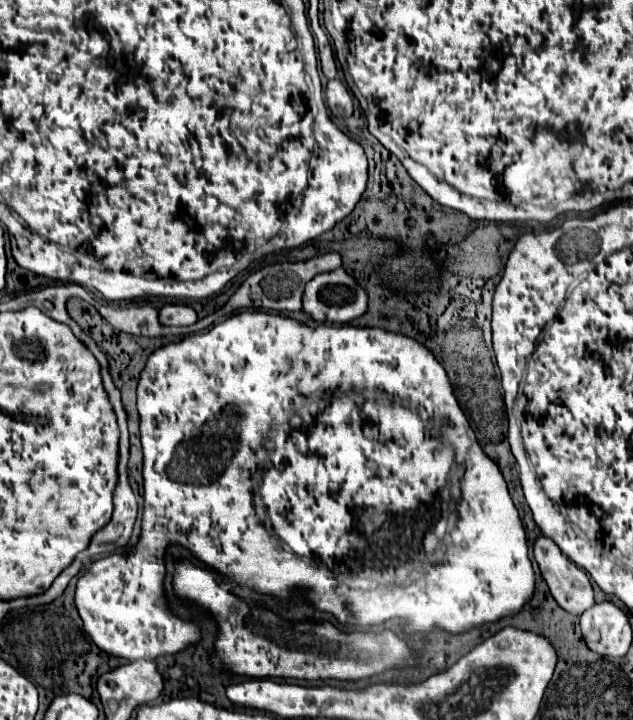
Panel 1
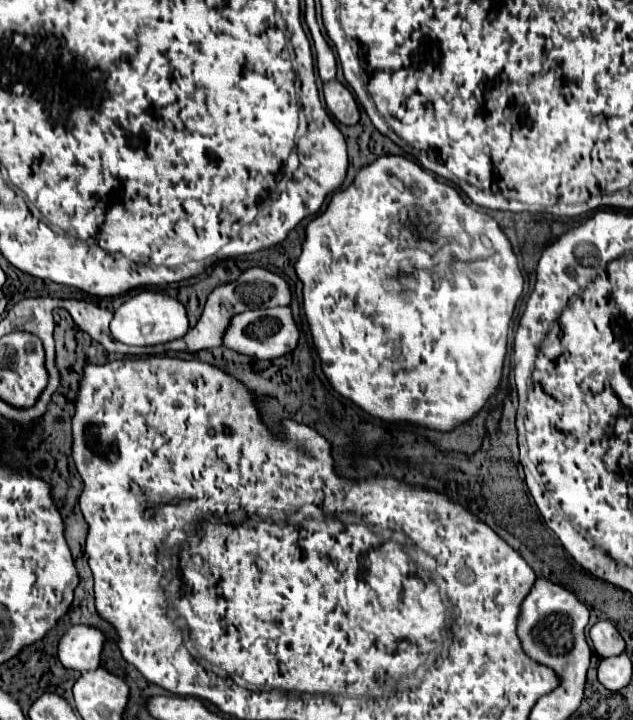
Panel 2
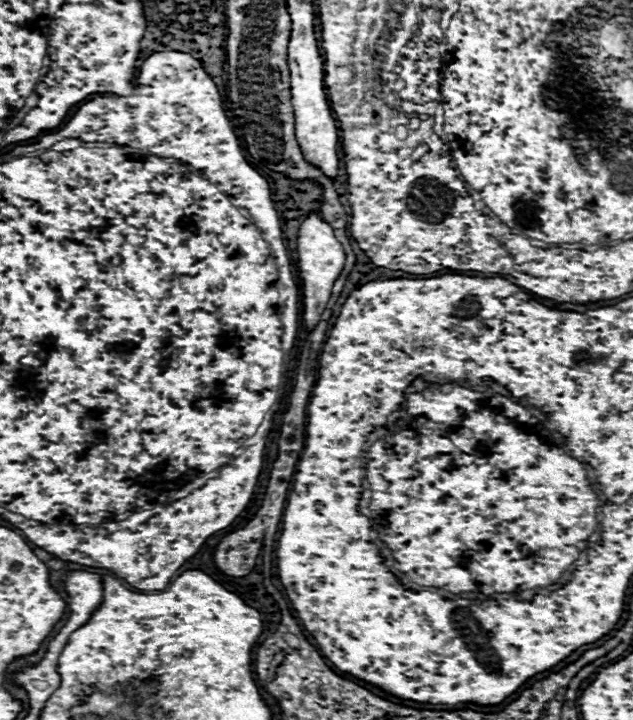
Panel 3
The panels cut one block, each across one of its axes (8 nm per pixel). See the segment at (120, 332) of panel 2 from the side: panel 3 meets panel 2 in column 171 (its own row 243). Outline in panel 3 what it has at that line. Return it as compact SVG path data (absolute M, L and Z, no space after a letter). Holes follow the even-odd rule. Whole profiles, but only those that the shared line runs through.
M318 210L310 212L298 228L298 270L300 270L300 278L302 278L304 322L306 322L308 330L312 330L316 326L320 314L324 312L324 308L330 300L330 294L332 294L332 286L334 286L336 278L340 276L340 272L344 270L344 262L346 262L346 254L342 250L342 244L334 236L332 226L320 216Z

